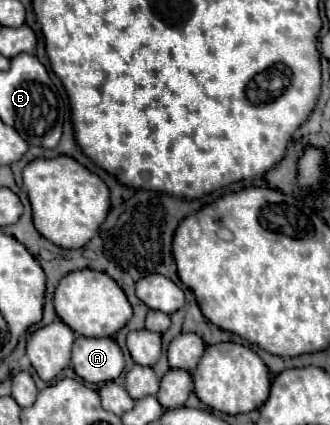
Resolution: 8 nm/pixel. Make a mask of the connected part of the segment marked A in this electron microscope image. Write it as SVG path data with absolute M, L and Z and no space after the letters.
M77 337L71 367L87 383L105 383L121 375L125 359L111 337Z

